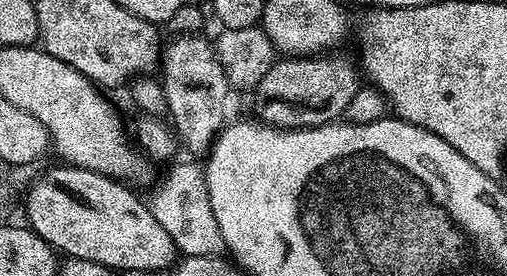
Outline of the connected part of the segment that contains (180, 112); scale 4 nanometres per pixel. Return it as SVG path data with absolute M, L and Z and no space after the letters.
M185 34L182 38L175 39L170 46L168 43L160 58L159 81L161 87L165 89L165 109L168 117L173 117L172 129L175 131L183 150L185 146L186 152L189 153L186 155L208 155L209 150L213 147L213 141L226 125L225 109L229 106L229 94L231 95L231 87L225 75L223 64L217 56L214 43L210 39L208 42L205 38L196 38L193 34Z

